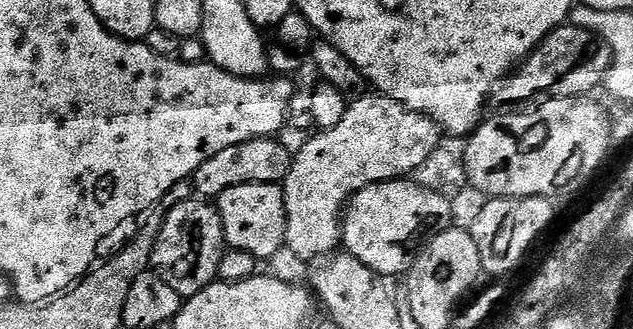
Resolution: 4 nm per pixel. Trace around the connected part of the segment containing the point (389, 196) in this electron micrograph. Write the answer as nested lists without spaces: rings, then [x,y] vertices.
[[[411,178],[387,180],[363,188],[346,205],[342,216],[342,248],[381,278],[403,277],[416,253],[437,230],[453,227],[452,204],[443,191],[418,186]]]

